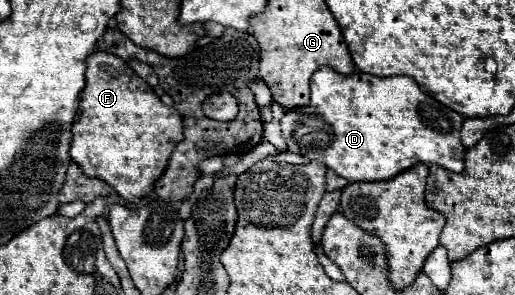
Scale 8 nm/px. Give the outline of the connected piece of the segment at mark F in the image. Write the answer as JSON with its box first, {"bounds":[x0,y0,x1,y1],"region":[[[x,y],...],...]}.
{"bounds":[70,53,184,203],"region":[[[110,53],[88,57],[86,89],[72,127],[70,157],[88,177],[104,179],[116,193],[134,203],[144,199],[164,175],[174,147],[184,139],[184,123],[174,107],[166,107],[150,85],[124,59]]]}

